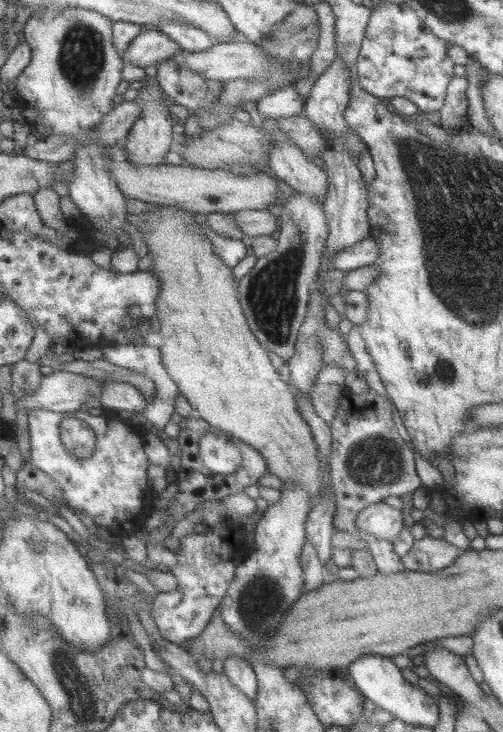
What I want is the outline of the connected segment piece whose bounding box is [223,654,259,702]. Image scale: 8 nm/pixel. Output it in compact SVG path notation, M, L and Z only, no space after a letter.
M233 654L223 662L223 670L231 678L231 682L239 687L239 691L255 702L259 693L259 679L253 664Z

